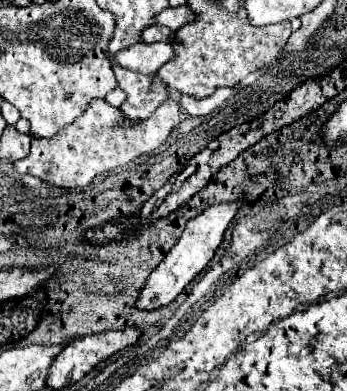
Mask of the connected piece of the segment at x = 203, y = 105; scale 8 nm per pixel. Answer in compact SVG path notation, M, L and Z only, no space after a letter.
M231 87L231 89L219 89L219 91L215 91L213 95L205 97L205 99L193 99L191 95L179 95L179 103L189 115L207 115L213 109L221 107L233 95L237 95L237 89Z

